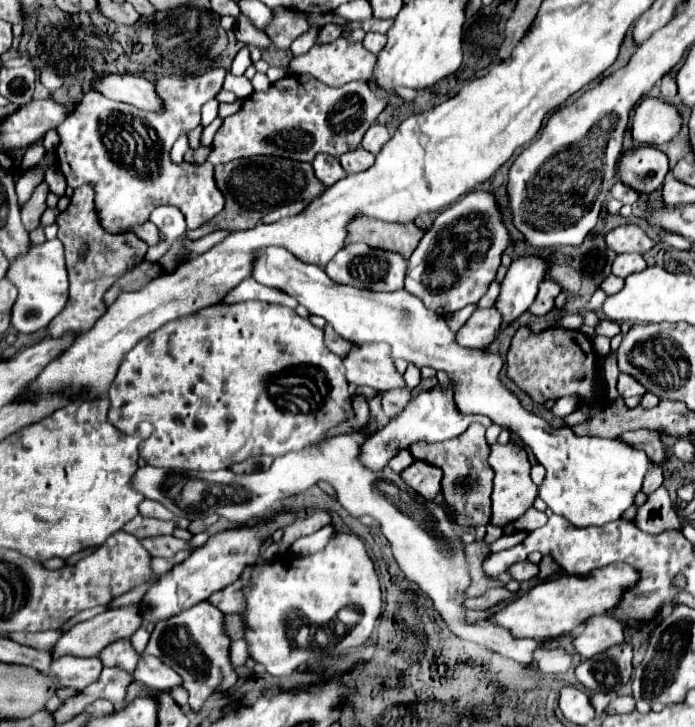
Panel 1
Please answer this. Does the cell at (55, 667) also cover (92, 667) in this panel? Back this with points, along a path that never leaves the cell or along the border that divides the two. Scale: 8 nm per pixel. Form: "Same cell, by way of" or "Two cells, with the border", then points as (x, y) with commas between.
Same cell, by way of (74, 665)

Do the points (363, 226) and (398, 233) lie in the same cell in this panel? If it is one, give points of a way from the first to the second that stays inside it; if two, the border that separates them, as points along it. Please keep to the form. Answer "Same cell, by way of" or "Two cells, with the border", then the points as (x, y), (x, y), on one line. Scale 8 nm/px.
Same cell, by way of (380, 230)

